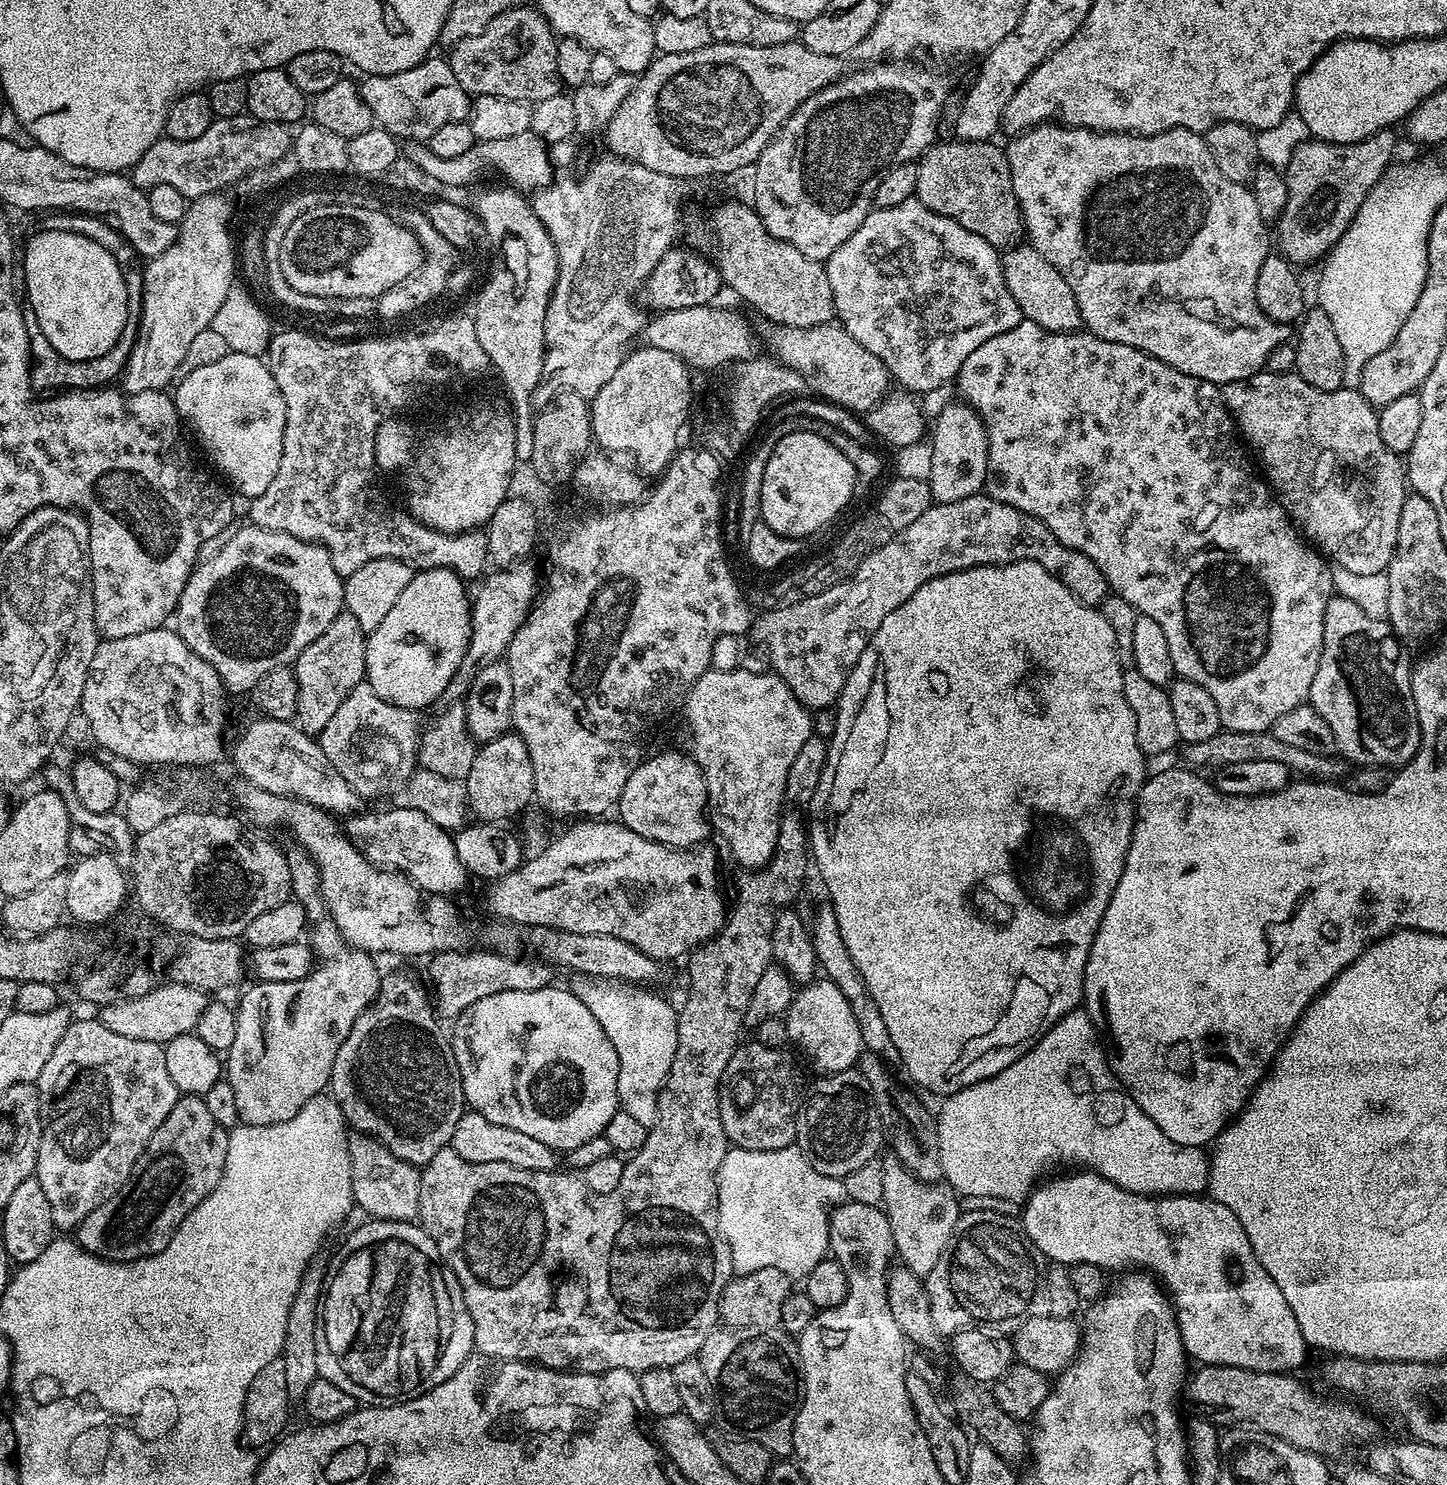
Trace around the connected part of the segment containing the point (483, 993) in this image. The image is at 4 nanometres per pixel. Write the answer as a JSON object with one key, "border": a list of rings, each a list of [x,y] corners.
{"border":[[[477,949],[439,952],[429,959],[428,974],[436,984],[436,996],[434,992],[436,1012],[445,1021],[447,1021],[446,1019],[448,1019],[448,1022],[453,1021],[472,1006],[474,1002],[478,1002],[479,999],[488,998],[491,994],[502,993],[503,990],[538,990],[547,988],[553,983],[553,969],[551,965],[539,957],[530,957],[532,959],[530,960],[522,958],[523,956],[514,957],[510,954],[494,952],[491,949]]]}

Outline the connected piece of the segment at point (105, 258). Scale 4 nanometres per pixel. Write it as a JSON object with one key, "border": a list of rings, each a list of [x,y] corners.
{"border":[[[39,230],[22,248],[22,288],[28,291],[26,304],[30,309],[31,319],[46,336],[46,341],[63,358],[84,360],[98,358],[106,354],[122,334],[122,326],[126,326],[126,282],[122,278],[122,270],[118,262],[114,262],[114,254],[98,246],[90,238],[77,232],[62,230]]]}

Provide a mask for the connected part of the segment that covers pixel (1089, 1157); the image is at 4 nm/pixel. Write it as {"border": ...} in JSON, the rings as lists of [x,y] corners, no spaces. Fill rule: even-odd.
{"border":[[[1084,1010],[1065,1014],[1045,1036],[1041,1036],[1039,1040],[1033,1043],[1031,1050],[1022,1054],[1022,1058],[1018,1058],[1018,1062],[1006,1066],[1006,1070],[1002,1070],[980,1082],[974,1082],[962,1090],[958,1090],[953,1096],[943,1097],[941,1104],[944,1105],[941,1106],[940,1112],[938,1110],[935,1119],[938,1150],[941,1152],[942,1176],[948,1187],[961,1197],[1002,1198],[1013,1202],[1027,1201],[1041,1179],[1039,1176],[1047,1168],[1054,1167],[1055,1164],[1072,1164],[1068,1166],[1096,1172],[1102,1178],[1122,1186],[1122,1190],[1130,1190],[1139,1196],[1157,1197],[1165,1194],[1194,1196],[1203,1193],[1208,1187],[1208,1175],[1211,1168],[1209,1153],[1204,1148],[1183,1148],[1174,1142],[1170,1142],[1170,1138],[1166,1138],[1166,1134],[1162,1134],[1162,1130],[1158,1130],[1158,1126],[1154,1126],[1154,1122],[1150,1122],[1150,1118],[1140,1109],[1138,1102],[1134,1102],[1134,1098],[1120,1085],[1120,1080],[1113,1074],[1112,1066],[1108,1063],[1108,1053],[1102,1043],[1102,1037],[1097,1028],[1092,1025],[1092,1019],[1088,1017],[1087,1011]]]}

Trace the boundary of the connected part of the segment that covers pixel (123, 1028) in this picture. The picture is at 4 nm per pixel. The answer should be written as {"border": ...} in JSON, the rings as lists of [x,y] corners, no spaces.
{"border":[[[171,982],[157,983],[146,994],[141,996],[125,995],[99,1009],[98,1019],[106,1030],[122,1034],[126,1038],[138,1038],[138,1042],[169,1044],[178,1034],[196,1031],[196,1023],[202,1012],[210,1003],[209,997],[194,986],[182,986]]]}

